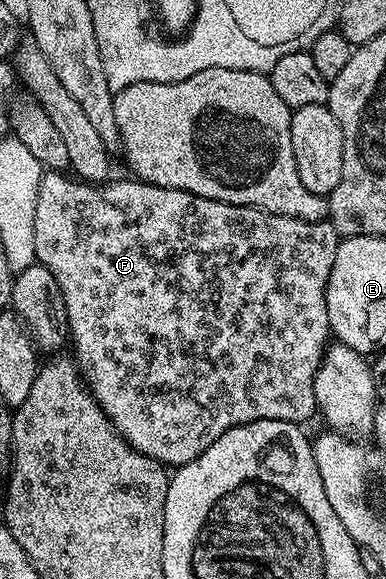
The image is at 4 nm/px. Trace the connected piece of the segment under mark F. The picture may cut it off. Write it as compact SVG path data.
M209 67L197 71L197 75L189 75L184 81L173 83L153 83L142 81L136 85L130 85L118 90L114 94L113 115L117 119L119 139L121 142L122 156L127 156L127 165L143 181L115 181L108 180L106 183L88 183L78 179L72 179L63 171L44 172L39 190L37 191L37 207L33 215L33 247L35 248L35 260L49 271L53 271L53 279L57 279L57 285L61 287L61 293L65 299L65 311L67 312L67 332L70 344L75 344L73 360L79 366L87 388L95 397L96 403L105 411L105 415L113 423L113 427L126 439L133 449L160 461L164 467L178 467L187 465L193 459L201 456L210 445L225 431L229 431L238 425L253 423L254 421L293 421L304 423L312 416L316 416L315 392L313 383L323 361L324 352L331 337L331 324L329 323L329 311L327 310L327 284L329 283L329 271L333 271L333 259L337 259L337 247L341 240L339 232L332 227L329 217L329 201L327 197L317 195L301 183L301 175L297 175L297 159L293 159L293 139L291 138L291 115L292 110L283 102L277 91L273 91L273 83L266 72L254 69L226 69L225 67Z

